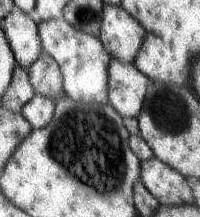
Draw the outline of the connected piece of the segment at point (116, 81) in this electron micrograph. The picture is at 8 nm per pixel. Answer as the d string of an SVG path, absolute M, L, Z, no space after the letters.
M111 58L108 65L108 103L122 118L138 119L149 80L134 63L123 63Z

